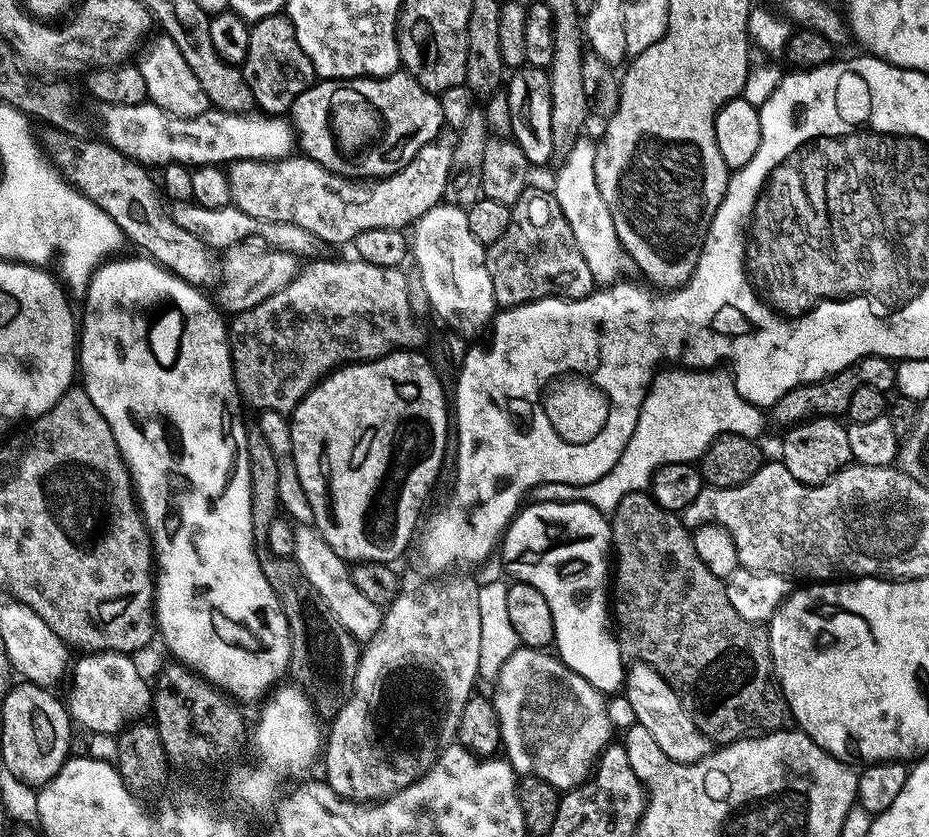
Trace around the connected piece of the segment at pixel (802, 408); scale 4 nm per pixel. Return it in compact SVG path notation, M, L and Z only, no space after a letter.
M887 356L862 358L849 368L827 376L825 380L815 380L812 384L803 384L790 390L777 404L772 405L770 416L785 426L795 426L805 420L814 420L817 416L843 417L850 406L850 398L854 398L854 390L863 384L875 384L885 394L891 393L896 386L896 364Z

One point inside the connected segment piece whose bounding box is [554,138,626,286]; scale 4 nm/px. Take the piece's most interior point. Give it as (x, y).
(576, 190)

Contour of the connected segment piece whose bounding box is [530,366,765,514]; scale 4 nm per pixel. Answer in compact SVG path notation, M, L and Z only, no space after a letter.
M673 367L673 372L657 371L652 378L646 398L640 407L638 422L622 458L598 482L589 484L540 484L530 496L536 502L579 502L611 514L631 492L642 492L649 487L652 473L664 464L690 464L699 461L708 447L727 432L755 441L764 428L765 413L756 408L742 394L727 371L689 370Z

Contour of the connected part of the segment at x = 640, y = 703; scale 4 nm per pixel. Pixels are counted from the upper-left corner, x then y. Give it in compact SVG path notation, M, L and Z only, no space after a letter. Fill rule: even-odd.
M641 662L633 663L626 672L626 693L628 692L628 704L632 707L635 723L646 726L650 730L654 742L662 746L662 752L676 762L683 764L696 764L702 757L708 756L714 751L714 745L706 734L694 726L692 716L680 707L678 694L658 674L651 665ZM656 704L664 704L656 712Z

